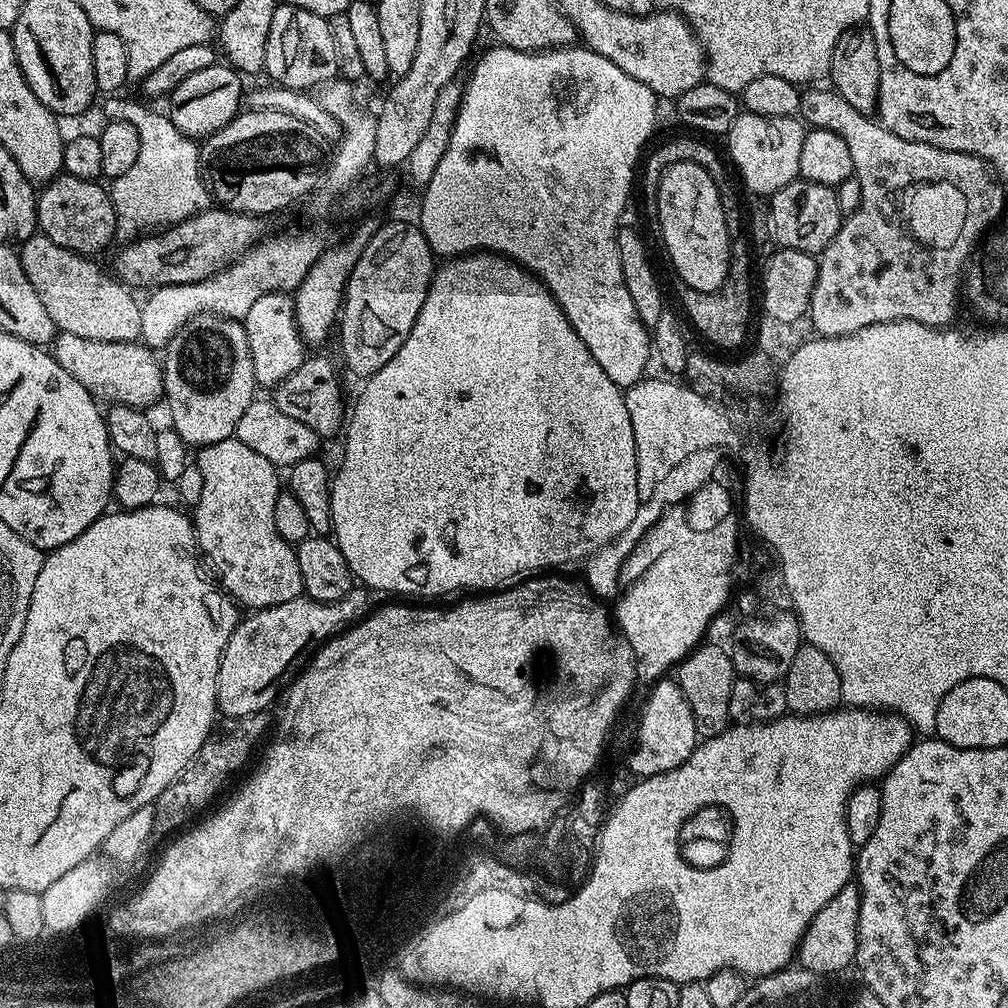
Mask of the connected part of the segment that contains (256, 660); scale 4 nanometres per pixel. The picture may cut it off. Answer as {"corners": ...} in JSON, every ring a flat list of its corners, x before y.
{"corners":[[353,587,338,601,316,601,302,594,290,602,278,606,261,608,241,619,232,631,230,642,224,651,224,657,218,670,216,703,225,717,248,716,255,712,271,709,271,704,285,691,286,685,301,671,302,665,315,653,321,643,331,640,345,626,359,621,365,615,369,593,363,587]]}

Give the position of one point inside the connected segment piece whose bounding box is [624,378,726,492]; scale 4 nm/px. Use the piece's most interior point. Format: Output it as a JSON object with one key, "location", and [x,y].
{"location":[659,409]}

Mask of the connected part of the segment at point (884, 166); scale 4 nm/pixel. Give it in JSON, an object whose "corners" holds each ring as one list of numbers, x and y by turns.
{"corners":[[824,86,809,87,801,95,799,115,802,117,805,125,812,128,834,130,834,134,838,134,838,138,842,138,842,142,846,142,846,146,850,146,850,158,854,158,852,170,862,186,862,202,858,206,858,210,854,210,854,214,843,217,838,234,828,243,824,251,819,253,812,300,808,304,808,311,806,313,807,319,812,319,812,328,816,331,813,333,817,337,845,336,851,332,862,330,866,326,874,326,882,322,890,322,891,320,913,320,919,324,929,326,951,325,948,323,955,318,956,307,959,304,961,307,962,304,962,273,969,263,969,261,967,262,968,255,975,250,976,239,980,235,983,237,1005,215,1005,185,998,182,998,176,992,171,988,161,970,154,955,152,954,150,942,150,938,146,930,146,926,142,914,142,906,138,898,138,898,134,891,132,883,124,873,119,872,116,864,116,858,110,854,110,854,106,850,106,850,102,846,102,846,98,839,96,831,87,820,87]]}

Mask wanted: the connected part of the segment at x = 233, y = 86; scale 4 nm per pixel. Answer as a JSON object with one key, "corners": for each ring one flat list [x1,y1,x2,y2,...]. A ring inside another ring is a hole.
{"corners":[[220,62,210,65,206,70,198,70,198,74,190,74,190,78,178,85,170,97,170,115,174,126,182,130,182,134,193,138,207,138,222,130,241,111,246,87,240,80,243,80,241,73]]}

